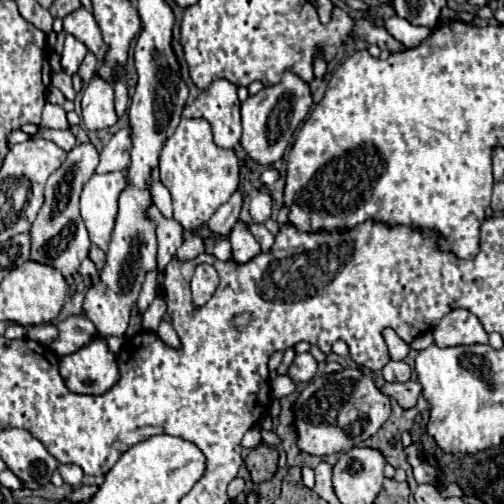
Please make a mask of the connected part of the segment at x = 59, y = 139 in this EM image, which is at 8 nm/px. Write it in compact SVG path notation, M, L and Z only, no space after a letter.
M39 127L37 133L31 137L31 139L49 139L53 143L57 143L59 147L63 147L65 151L71 151L75 147L75 137L73 133L67 129L67 131L55 131L55 129L47 129L47 127Z

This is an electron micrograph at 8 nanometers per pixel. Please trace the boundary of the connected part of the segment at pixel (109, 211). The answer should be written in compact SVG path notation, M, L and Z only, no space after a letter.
M121 171L113 173L95 173L83 187L81 191L81 217L83 223L89 231L91 243L97 245L99 249L109 249L109 237L113 233L113 221L117 219L117 201L121 195L121 189L125 189L125 175Z

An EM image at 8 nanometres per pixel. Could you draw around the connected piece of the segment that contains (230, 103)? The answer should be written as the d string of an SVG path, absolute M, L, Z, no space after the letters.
M213 81L193 103L185 105L181 117L203 117L213 127L213 139L219 147L233 149L241 139L237 87L231 81Z

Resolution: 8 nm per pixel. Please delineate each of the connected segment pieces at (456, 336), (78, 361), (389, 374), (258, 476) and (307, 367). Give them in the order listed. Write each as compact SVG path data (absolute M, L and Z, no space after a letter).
M453 309L449 315L445 315L433 329L433 339L439 347L489 343L489 335L481 321L467 309Z
M95 335L79 351L61 357L59 373L67 389L81 395L103 395L119 381L117 359L101 335Z
M389 361L383 367L383 377L385 377L385 381L405 383L411 379L411 367L405 361Z
M259 445L259 447L255 447L247 453L245 465L247 465L247 469L251 473L251 479L255 483L271 479L271 475L277 469L277 451L269 449L265 445Z
M309 351L297 353L295 361L289 367L289 375L293 381L311 381L315 371L317 371L317 361Z

